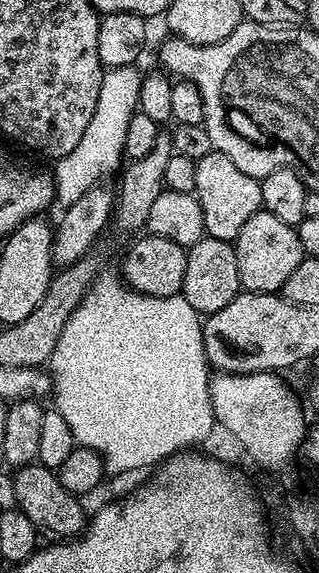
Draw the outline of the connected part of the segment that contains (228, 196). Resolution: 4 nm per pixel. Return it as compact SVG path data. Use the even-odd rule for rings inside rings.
M215 151L197 161L195 195L203 206L205 234L211 238L236 241L243 222L262 211L260 179L243 174L243 170L239 170L239 166L235 166L235 162L227 158L227 154Z

